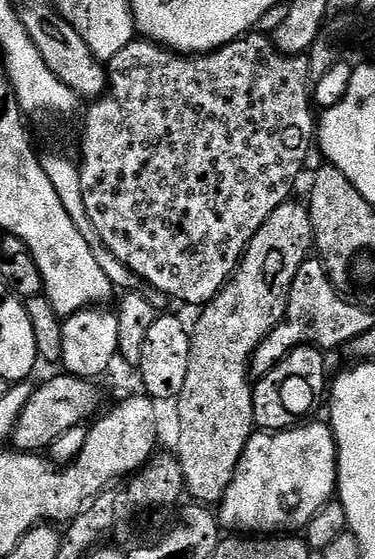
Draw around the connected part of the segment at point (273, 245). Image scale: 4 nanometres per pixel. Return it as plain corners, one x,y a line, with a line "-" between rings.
288,202
277,206
269,218
253,234
248,242
245,254
239,259
237,270
231,279
214,298
202,305
199,321
191,332
191,353
189,354
189,374
185,374
185,386
181,386
181,394
177,401
179,407
179,452
177,459
183,472
183,483
186,495
200,500
203,504
218,505
223,495
229,490
229,482
233,482
233,474
237,470
237,462
241,462
241,454
256,431
253,418
253,377
251,375
251,359
261,346
264,338
287,315
287,303
291,297
293,278
297,278
297,270
312,255
315,248
313,222
306,203

